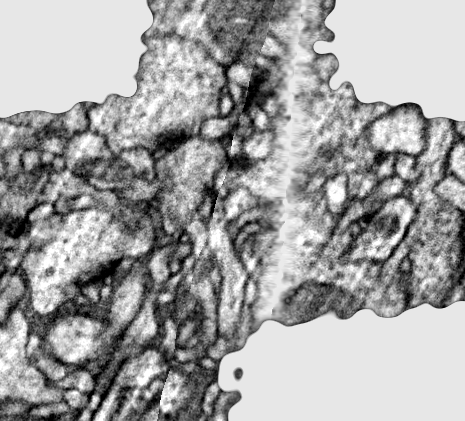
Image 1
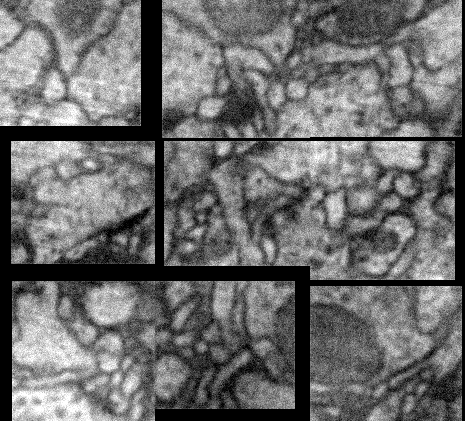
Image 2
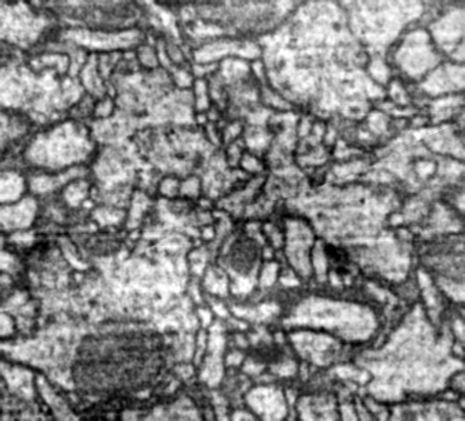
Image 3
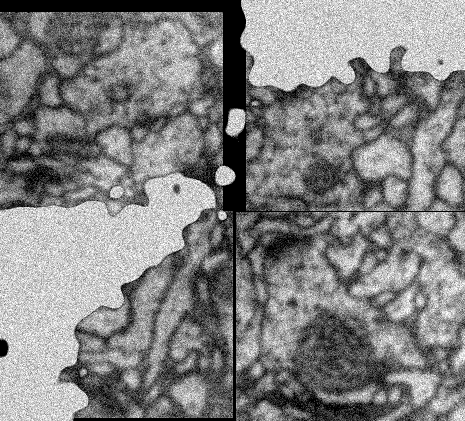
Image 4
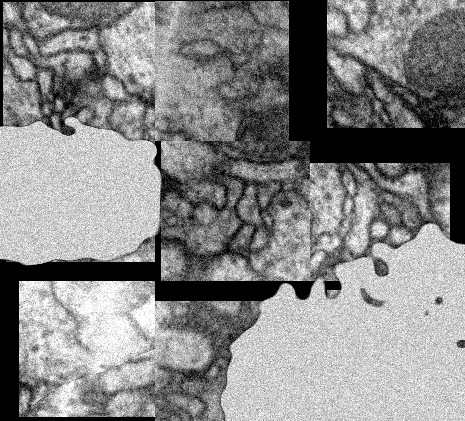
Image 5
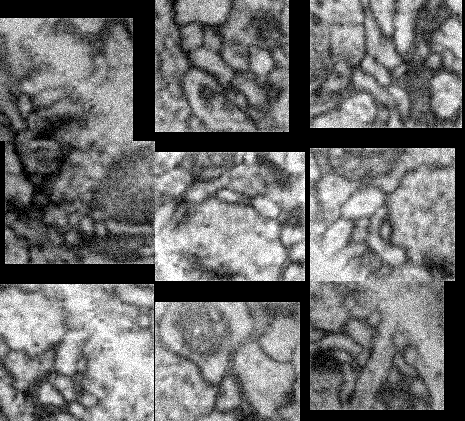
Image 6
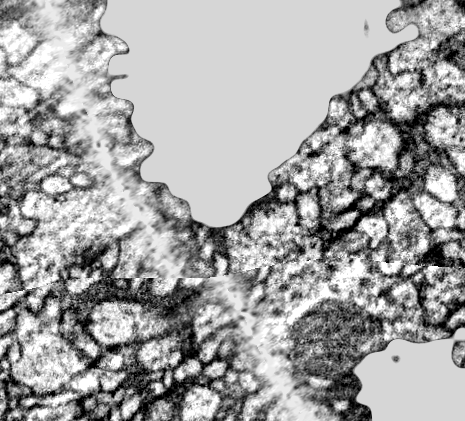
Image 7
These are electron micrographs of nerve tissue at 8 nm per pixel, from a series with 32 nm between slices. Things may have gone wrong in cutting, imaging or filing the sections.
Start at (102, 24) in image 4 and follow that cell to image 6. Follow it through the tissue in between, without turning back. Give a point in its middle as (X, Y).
(205, 319)

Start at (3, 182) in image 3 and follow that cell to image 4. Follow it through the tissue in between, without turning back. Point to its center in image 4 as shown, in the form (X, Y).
(451, 187)

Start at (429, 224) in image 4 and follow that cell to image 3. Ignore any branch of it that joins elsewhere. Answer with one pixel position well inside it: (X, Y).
(8, 217)

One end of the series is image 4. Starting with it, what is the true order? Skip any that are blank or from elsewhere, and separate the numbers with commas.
4, 6, 1, 2, 7, 5, 3

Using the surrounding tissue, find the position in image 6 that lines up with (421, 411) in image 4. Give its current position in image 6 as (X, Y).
(59, 242)

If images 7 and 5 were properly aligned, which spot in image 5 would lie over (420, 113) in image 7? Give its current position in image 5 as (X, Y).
(193, 247)

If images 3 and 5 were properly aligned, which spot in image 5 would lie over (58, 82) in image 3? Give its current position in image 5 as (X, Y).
(215, 213)

